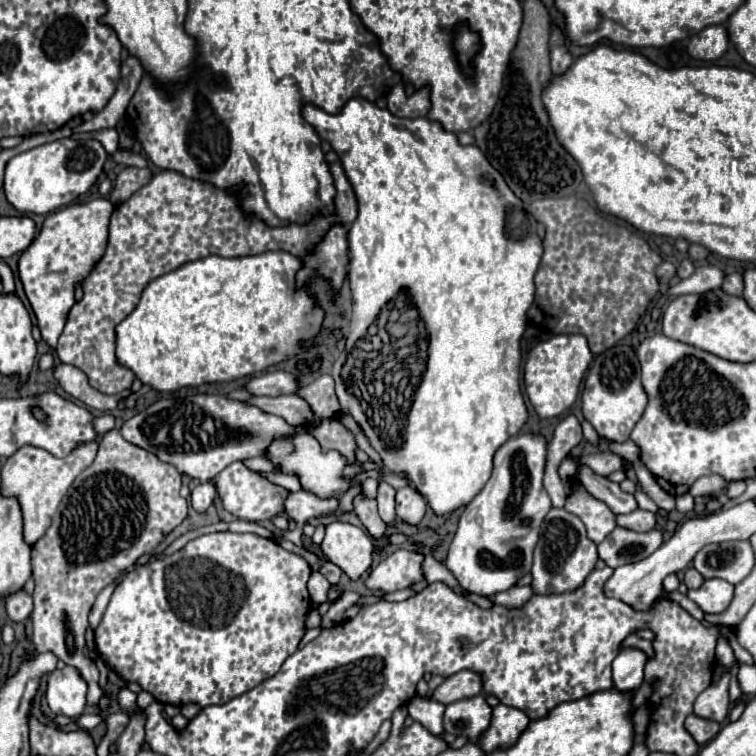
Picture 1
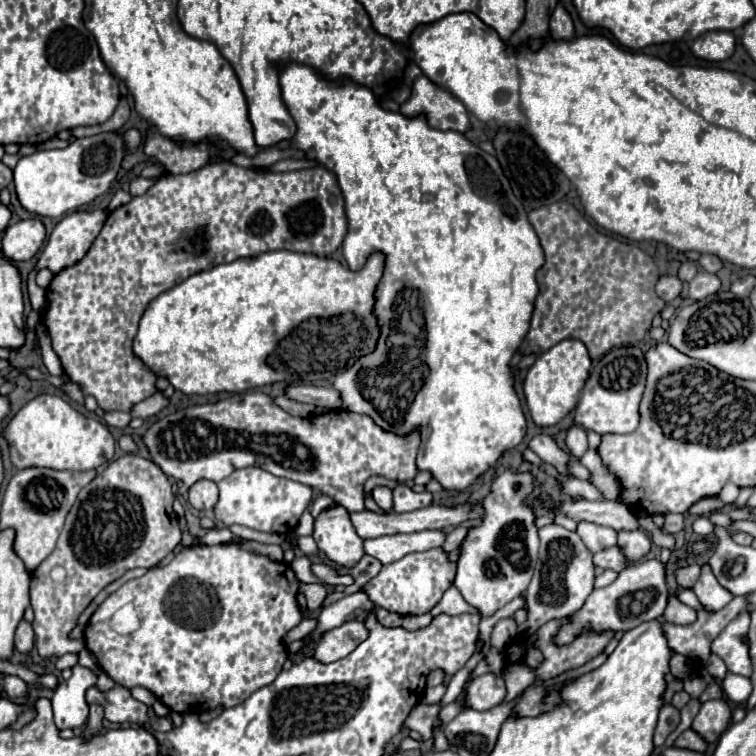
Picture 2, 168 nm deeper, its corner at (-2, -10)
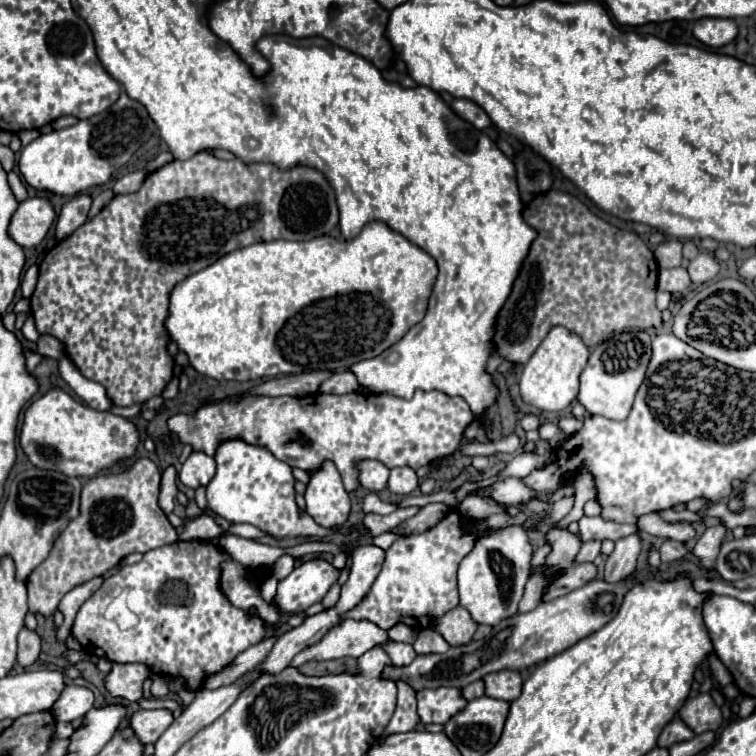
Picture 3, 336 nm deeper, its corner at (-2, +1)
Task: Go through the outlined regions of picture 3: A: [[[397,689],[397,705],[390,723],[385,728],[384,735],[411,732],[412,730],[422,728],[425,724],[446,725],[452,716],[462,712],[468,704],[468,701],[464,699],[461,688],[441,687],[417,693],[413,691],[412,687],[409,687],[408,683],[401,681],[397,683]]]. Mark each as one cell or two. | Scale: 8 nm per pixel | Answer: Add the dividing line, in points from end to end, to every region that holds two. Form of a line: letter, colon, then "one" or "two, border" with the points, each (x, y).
A: two, border (417, 693), (416, 711), (422, 725)

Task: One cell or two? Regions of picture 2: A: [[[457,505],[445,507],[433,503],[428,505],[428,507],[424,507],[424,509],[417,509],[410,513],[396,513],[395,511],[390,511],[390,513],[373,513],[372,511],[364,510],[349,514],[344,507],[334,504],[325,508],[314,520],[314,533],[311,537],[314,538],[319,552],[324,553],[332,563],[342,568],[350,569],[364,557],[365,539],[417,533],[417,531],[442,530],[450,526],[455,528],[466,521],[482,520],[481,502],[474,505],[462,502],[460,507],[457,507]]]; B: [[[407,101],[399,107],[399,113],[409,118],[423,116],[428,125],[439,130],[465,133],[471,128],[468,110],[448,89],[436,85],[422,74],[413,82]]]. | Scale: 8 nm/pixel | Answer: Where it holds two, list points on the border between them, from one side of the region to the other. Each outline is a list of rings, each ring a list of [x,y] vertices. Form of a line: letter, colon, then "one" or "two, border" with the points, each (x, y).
A: two, border (349, 514), (348, 518), (353, 528), (364, 540)
B: one

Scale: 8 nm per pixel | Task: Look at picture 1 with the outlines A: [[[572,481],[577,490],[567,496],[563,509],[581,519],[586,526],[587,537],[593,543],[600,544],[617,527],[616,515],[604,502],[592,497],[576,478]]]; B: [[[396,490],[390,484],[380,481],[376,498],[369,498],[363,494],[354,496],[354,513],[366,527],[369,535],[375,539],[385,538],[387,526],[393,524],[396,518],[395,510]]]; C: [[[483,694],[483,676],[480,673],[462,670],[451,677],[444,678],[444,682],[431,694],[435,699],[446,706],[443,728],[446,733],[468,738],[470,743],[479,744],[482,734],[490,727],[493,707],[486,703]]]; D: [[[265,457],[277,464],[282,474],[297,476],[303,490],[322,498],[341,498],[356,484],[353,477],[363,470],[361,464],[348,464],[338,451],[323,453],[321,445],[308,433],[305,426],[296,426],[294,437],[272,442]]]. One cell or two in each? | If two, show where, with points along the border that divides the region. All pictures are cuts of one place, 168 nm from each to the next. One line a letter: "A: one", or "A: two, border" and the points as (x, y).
A: one
B: two, border (374, 499), (378, 515), (387, 525)
C: two, border (482, 694), (461, 698), (447, 705)
D: one

